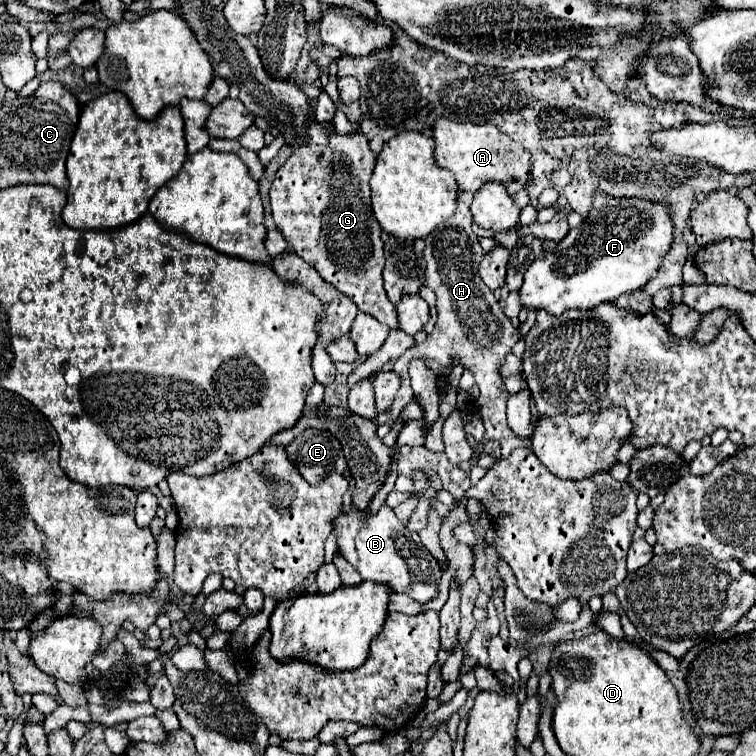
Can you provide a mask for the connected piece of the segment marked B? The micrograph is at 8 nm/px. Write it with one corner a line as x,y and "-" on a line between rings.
382,505
382,509
372,517
366,517
364,511
352,507
350,515
340,513
340,517
334,521
334,531
338,535
342,557
356,567
364,581
384,583
390,587
390,591
406,593
410,599
422,605
438,595
438,583
442,577
440,565
424,549
418,533
404,527
388,505

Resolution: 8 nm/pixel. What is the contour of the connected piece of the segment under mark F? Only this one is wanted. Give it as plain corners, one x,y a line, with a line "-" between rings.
594,195
594,205
590,215
582,221
578,229
558,243
550,253
540,255
524,273
524,283
520,287
520,303
526,309
546,309
550,315
562,315
568,309
594,309
602,303
610,303
620,295
640,291
648,279
652,279
672,245
672,221
668,217
666,203
652,203
644,199
614,199
608,195

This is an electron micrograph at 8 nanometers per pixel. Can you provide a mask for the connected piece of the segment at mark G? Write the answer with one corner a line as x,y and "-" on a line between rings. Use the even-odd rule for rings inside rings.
312,121
308,126
308,143
306,143
304,147
294,149
294,153
288,157
288,161
278,169
276,179
274,179
274,183
272,183
272,187
270,187
270,203
272,203
274,221
276,221
278,229
282,231
282,235
286,237
286,241
288,241
288,245
290,245
290,251
294,251
296,255
300,255
300,257
302,257
304,261
308,261
310,265
314,265
316,271
322,275
322,279
326,279
326,281
332,283
338,291
342,291
344,295
348,295
348,297
358,305
360,311
364,311
364,313
376,317
380,323
386,323
390,329
398,329
396,307
390,303
390,299
388,299
388,295
386,295
386,291
384,291
384,287
382,287
382,269
384,269
384,249
382,249
382,247
384,247
384,243
382,243
382,239
380,239
382,229
380,229
380,225
378,225
378,221
376,221
376,217
374,217
374,213
372,213
370,185
368,185
370,175
372,175
372,171
374,171
374,163
376,163
376,159
374,159
370,147
368,147
368,139
366,139
362,133
356,133
356,135
346,137
346,135
340,135
336,129
326,129
326,127
322,127
320,123

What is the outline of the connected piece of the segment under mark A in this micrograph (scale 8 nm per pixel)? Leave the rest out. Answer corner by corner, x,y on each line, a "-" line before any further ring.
442,117
434,123
434,139
436,139
434,157
438,165
456,175
456,183
462,191
476,193
484,183
500,181
514,195
520,189
524,189
530,179
532,155
522,145
512,141
508,135
500,133
494,125
458,123

